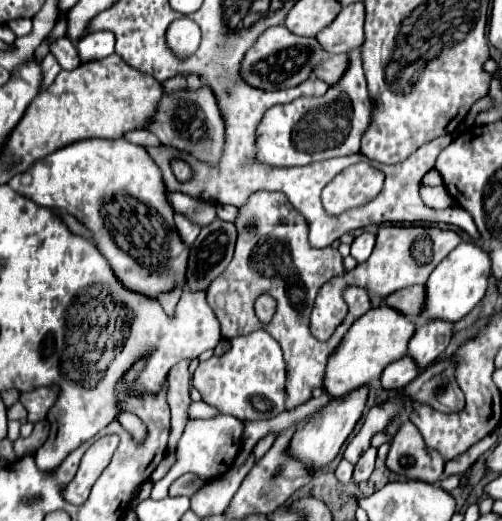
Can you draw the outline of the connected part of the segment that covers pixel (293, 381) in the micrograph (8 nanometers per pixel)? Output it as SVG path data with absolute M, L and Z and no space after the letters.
M257 192L239 210L241 216L235 220L239 232L235 256L229 266L211 282L207 290L207 300L217 314L221 322L221 334L227 340L261 328L261 322L257 320L253 310L253 302L257 300L257 296L269 294L277 300L273 320L263 328L281 344L285 354L289 410L297 404L307 402L313 394L313 388L323 386L327 358L339 346L351 322L357 318L353 316L353 312L349 312L345 324L341 324L335 330L333 338L329 338L327 342L319 342L309 328L309 316L315 304L315 296L331 276L345 270L341 264L343 258L333 246L317 250L309 244L307 224L303 216L289 204L285 194L281 192Z

